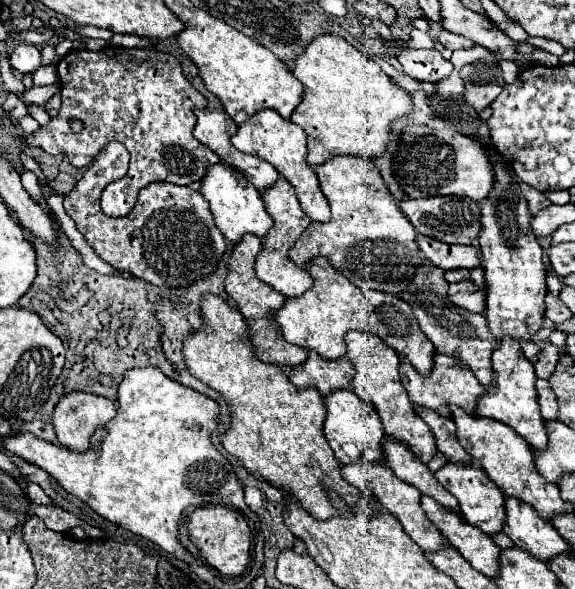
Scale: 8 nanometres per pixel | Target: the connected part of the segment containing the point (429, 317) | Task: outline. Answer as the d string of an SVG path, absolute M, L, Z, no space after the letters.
M423 261L415 275L411 285L399 293L399 299L409 303L413 307L413 313L419 321L421 331L427 335L427 339L435 345L435 349L455 355L463 365L467 365L479 383L483 387L491 387L491 351L493 351L493 335L487 327L487 319L477 313L469 313L457 305L453 305L447 297L449 283L443 277L443 269L435 267L431 261Z

